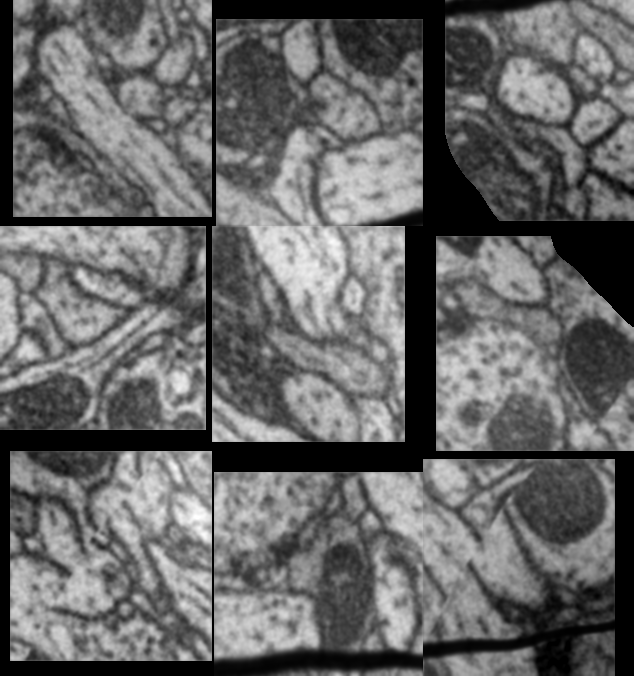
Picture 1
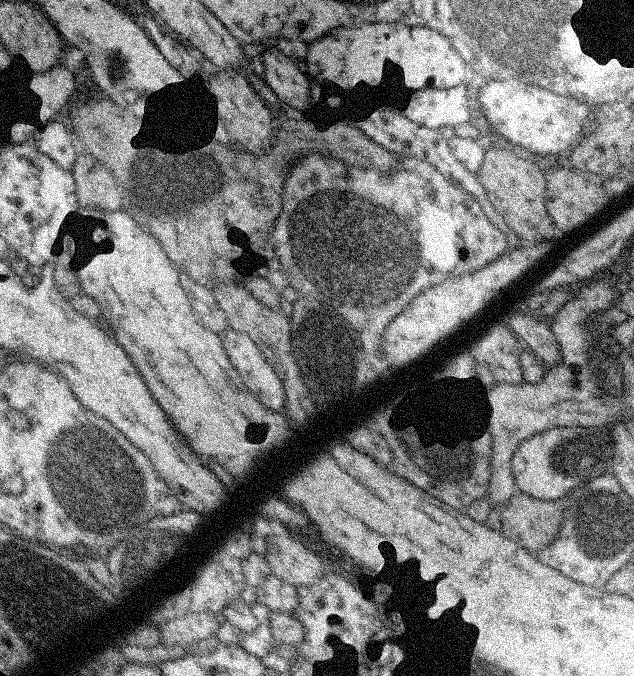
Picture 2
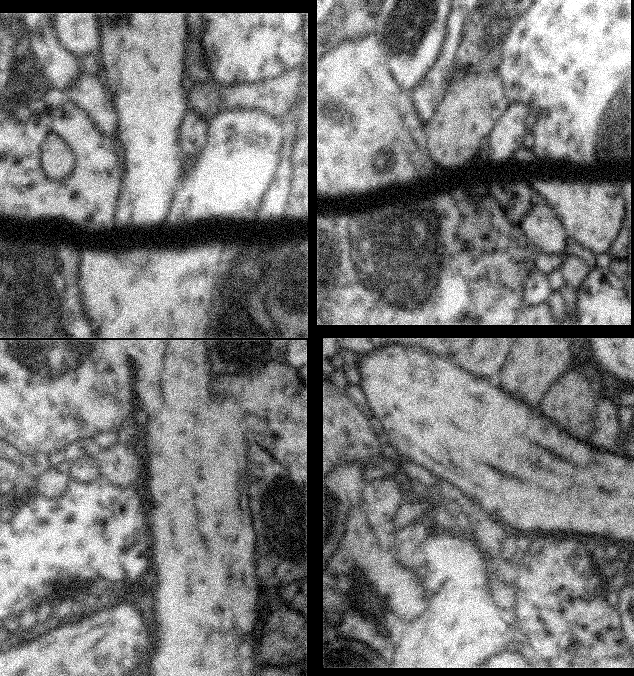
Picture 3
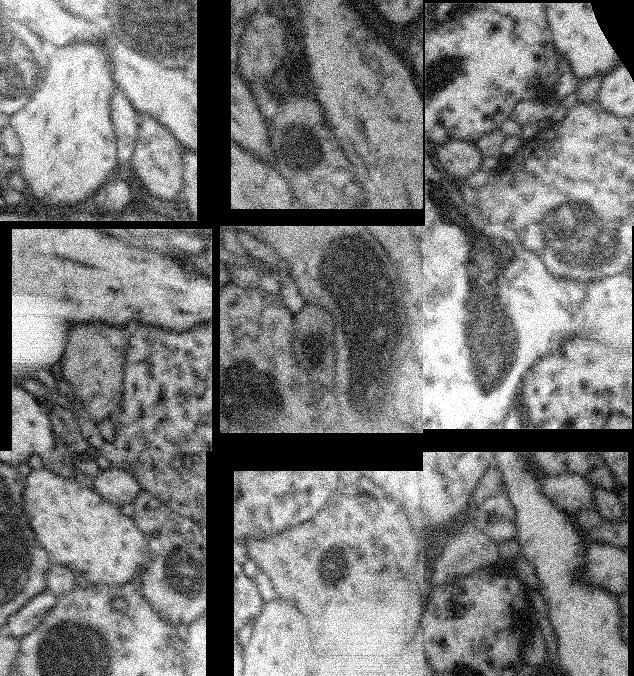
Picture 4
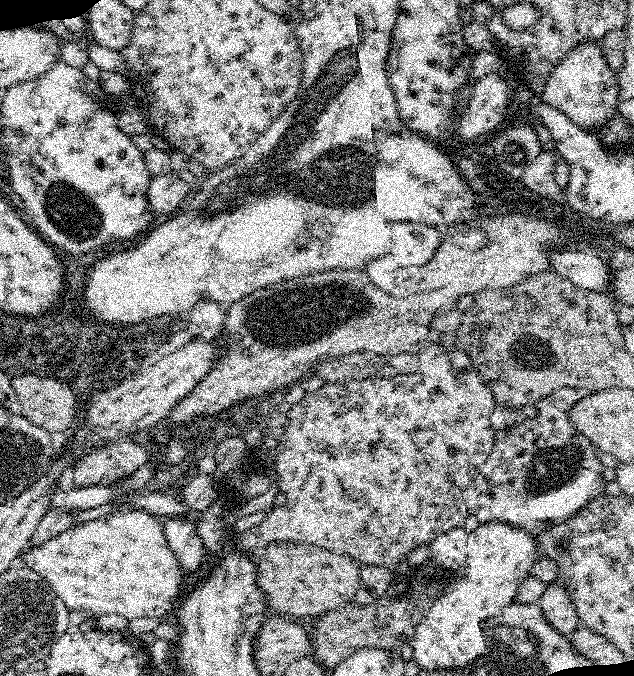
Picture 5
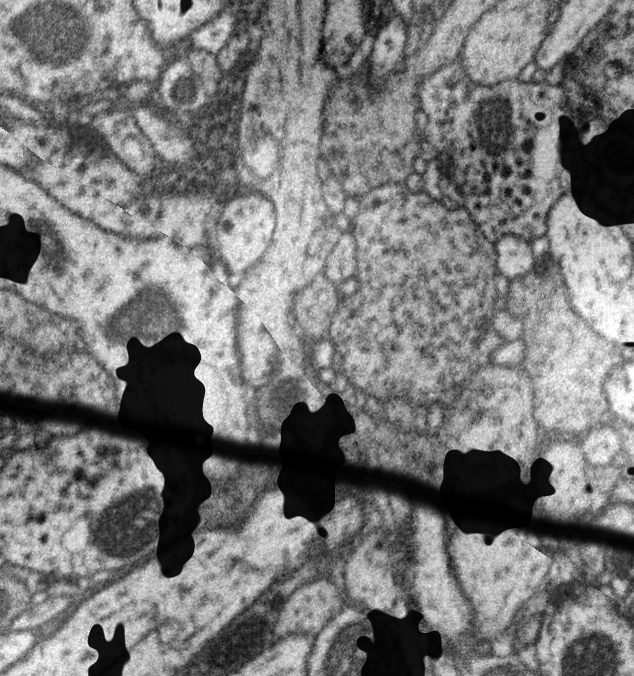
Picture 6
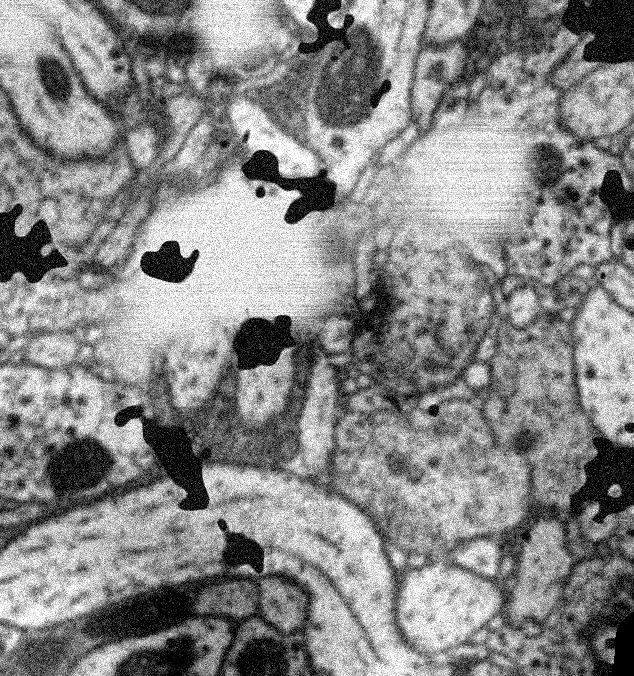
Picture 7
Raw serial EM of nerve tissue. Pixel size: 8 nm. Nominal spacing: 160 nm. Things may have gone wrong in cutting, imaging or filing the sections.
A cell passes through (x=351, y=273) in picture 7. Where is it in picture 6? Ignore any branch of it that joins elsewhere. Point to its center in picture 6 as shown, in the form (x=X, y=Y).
(x=314, y=307)

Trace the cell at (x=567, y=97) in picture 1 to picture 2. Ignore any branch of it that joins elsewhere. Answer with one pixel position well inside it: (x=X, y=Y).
(x=539, y=119)

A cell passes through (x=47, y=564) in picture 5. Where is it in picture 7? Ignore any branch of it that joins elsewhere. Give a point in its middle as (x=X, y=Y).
(x=440, y=606)

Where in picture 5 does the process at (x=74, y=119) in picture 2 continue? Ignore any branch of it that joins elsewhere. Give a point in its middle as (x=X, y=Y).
(x=535, y=337)

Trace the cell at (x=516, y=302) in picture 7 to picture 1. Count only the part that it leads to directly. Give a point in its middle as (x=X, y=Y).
(x=594, y=118)

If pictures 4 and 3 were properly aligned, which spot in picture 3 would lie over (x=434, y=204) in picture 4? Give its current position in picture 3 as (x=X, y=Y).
(x=163, y=414)

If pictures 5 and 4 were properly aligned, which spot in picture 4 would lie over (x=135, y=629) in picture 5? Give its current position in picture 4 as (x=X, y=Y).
(x=7, y=181)

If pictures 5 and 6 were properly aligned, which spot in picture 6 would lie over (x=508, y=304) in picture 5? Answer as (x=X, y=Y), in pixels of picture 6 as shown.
(x=336, y=145)

